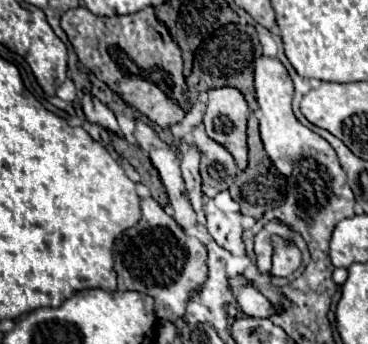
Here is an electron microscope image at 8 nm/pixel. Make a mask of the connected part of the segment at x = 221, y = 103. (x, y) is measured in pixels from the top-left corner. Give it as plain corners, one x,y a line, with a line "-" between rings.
223,87
209,91
209,103
203,117
207,135
233,155
239,169
247,167
247,117
247,103
237,89

